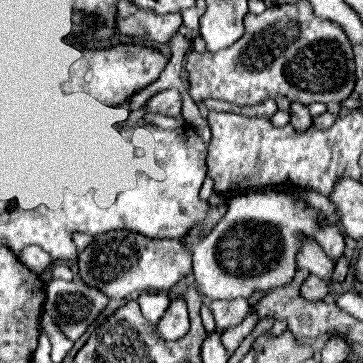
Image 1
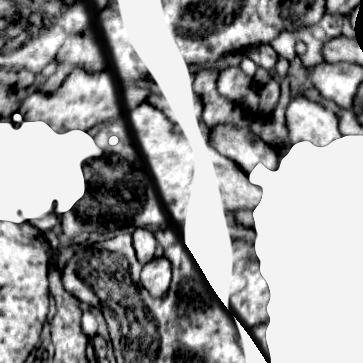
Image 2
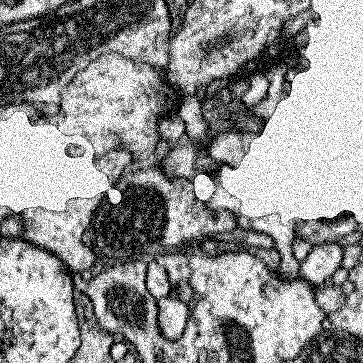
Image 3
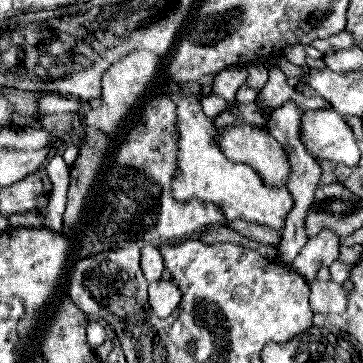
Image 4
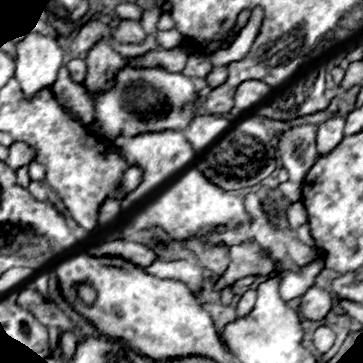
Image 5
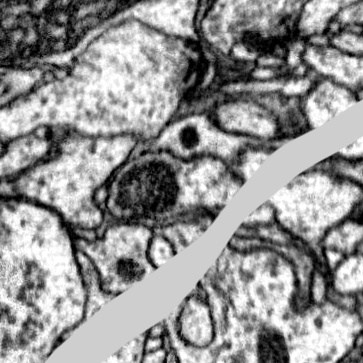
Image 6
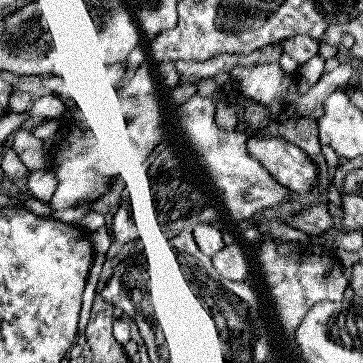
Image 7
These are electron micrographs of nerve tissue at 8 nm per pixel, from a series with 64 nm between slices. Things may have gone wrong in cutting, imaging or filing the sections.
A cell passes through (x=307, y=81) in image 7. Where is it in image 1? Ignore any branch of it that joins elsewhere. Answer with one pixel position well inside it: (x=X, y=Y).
(x=300, y=121)

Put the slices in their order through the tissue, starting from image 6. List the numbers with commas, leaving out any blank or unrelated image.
6, 3, 4, 2, 7, 5, 1

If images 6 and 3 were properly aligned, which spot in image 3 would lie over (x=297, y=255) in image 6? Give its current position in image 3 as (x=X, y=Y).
(x=264, y=254)

